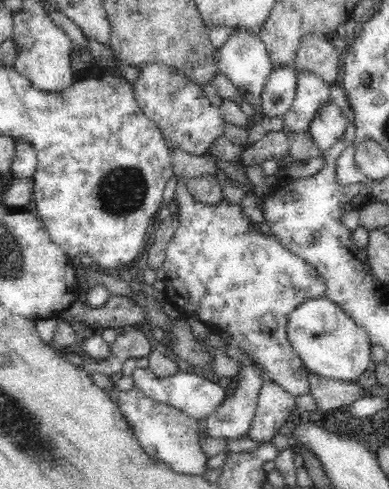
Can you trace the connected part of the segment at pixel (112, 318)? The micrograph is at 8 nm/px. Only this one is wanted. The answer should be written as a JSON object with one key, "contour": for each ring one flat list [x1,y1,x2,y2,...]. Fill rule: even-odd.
{"contour":[[110,296,108,301,100,308,90,307,74,300,61,314,58,320,65,322,84,322,88,327,101,326,101,328,123,327,137,328,149,334,145,328,143,316,145,311,133,299,127,296]]}

